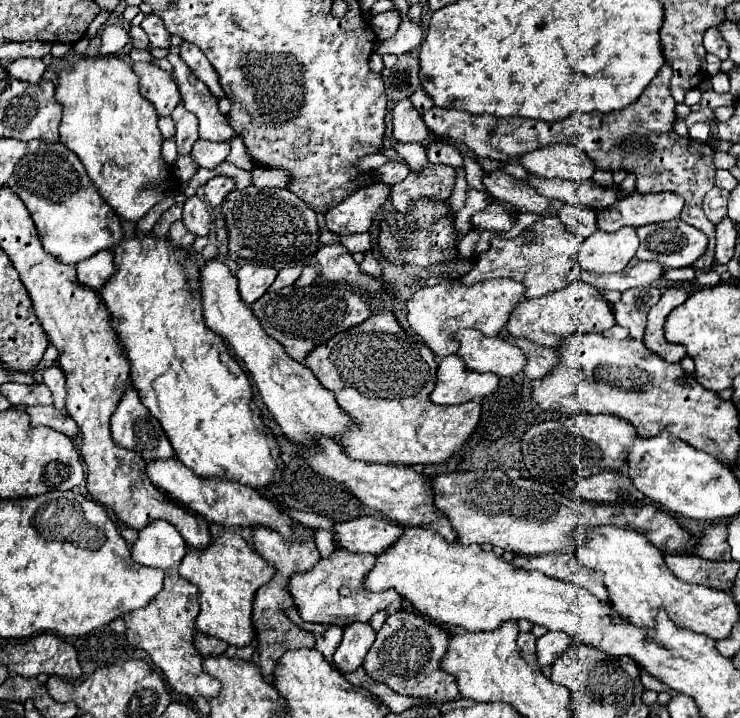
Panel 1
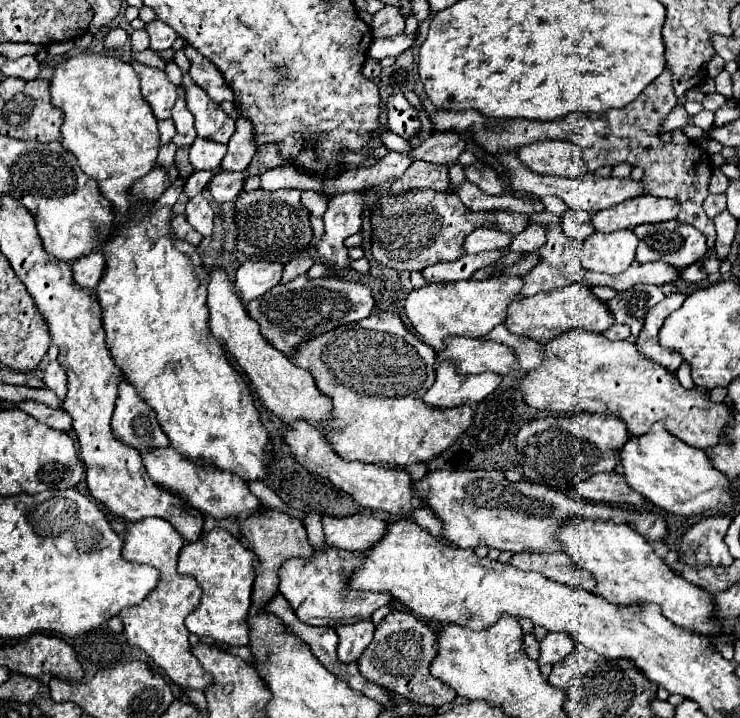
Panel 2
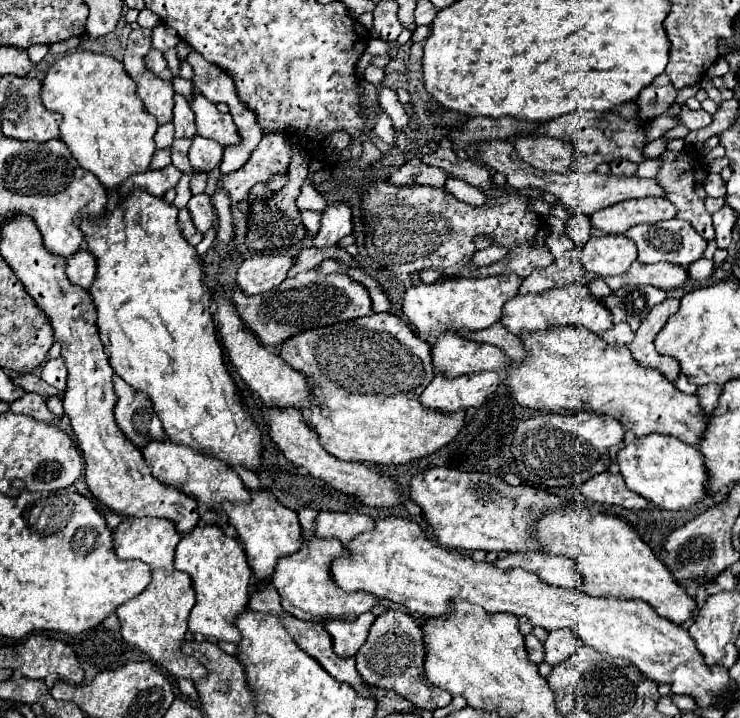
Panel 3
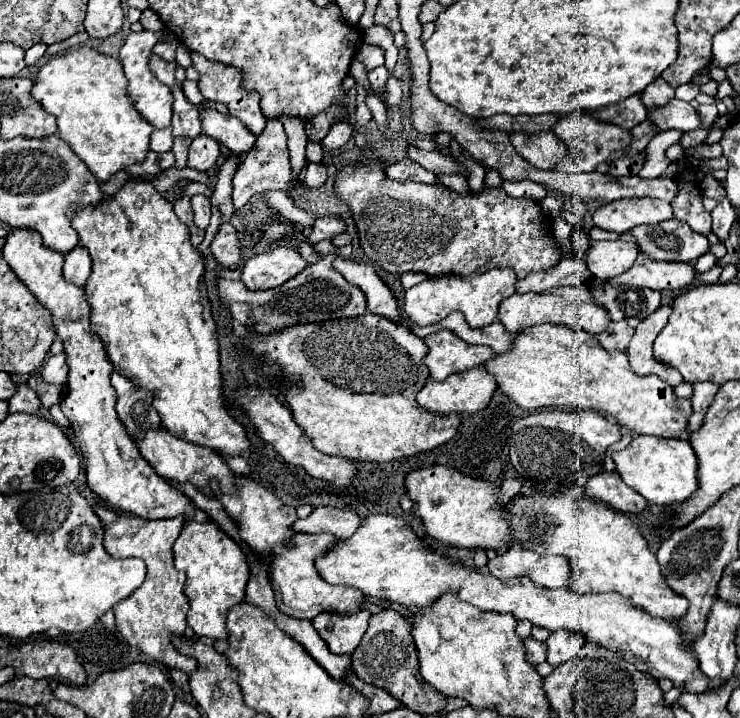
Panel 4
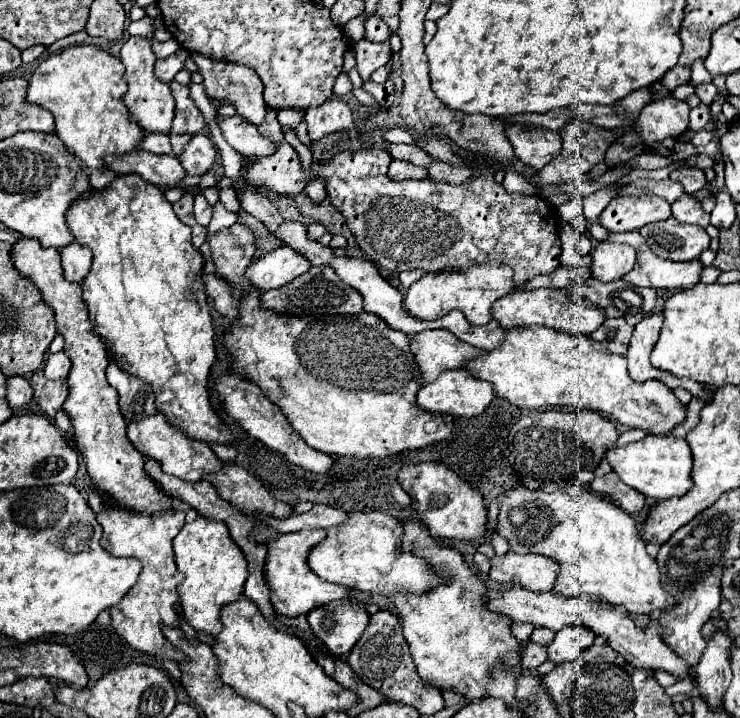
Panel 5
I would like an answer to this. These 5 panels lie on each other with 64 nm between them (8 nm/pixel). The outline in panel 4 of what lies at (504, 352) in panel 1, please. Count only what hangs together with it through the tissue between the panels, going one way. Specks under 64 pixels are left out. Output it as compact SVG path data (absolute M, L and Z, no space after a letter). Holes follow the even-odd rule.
M438 330L430 336L426 336L424 342L428 346L426 366L430 368L430 378L432 380L446 380L448 376L458 374L458 372L466 372L466 370L472 370L472 368L484 368L484 364L496 356L496 352L492 352L490 346L466 344L464 340L454 336L454 332L450 332L450 330Z

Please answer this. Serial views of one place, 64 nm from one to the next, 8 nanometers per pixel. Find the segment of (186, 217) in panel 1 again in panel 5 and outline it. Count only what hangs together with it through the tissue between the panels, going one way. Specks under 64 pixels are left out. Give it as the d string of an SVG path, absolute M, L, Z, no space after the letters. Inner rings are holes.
M202 194L194 196L194 218L200 226L208 226L210 218L212 218L212 206L208 204L208 200Z

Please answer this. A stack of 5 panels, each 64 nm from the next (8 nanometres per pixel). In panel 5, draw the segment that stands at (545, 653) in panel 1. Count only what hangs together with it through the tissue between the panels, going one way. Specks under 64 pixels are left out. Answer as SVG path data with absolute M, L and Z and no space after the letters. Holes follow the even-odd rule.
M582 624L576 626L566 626L556 632L554 640L548 646L548 660L558 664L558 662L568 662L574 660L584 648L588 648L594 642L594 632L588 628L582 628Z

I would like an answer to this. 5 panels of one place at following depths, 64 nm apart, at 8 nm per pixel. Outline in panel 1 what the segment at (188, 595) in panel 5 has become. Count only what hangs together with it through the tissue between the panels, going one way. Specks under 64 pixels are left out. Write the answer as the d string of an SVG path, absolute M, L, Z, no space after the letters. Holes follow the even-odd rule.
M224 530L206 550L188 550L180 564L180 576L198 586L200 614L196 628L212 634L232 646L250 646L254 642L254 628L250 622L250 610L260 586L268 584L274 576L274 568L262 560L262 556L246 544L242 536L232 530Z

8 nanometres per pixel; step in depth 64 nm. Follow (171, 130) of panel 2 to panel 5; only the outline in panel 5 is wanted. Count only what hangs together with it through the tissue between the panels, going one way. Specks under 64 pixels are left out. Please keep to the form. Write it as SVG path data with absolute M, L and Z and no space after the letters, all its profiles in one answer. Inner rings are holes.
M150 132L142 140L142 150L148 150L152 154L172 154L170 136L168 134L160 134L160 132Z

